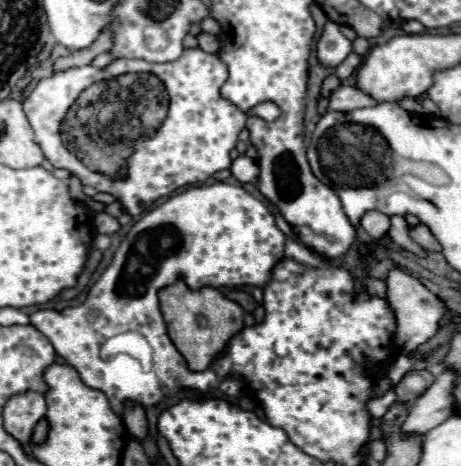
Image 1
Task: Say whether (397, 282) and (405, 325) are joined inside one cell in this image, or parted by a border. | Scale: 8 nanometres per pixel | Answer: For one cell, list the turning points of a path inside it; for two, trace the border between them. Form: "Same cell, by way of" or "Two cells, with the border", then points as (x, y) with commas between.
Same cell, by way of (400, 304)

